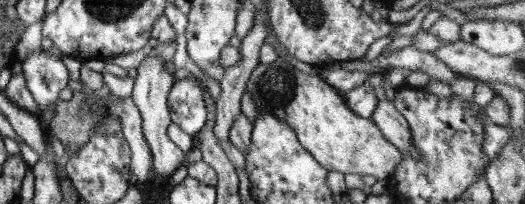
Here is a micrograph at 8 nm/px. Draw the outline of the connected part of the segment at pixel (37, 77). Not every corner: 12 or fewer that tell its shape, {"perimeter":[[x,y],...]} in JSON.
{"perimeter":[[54,51],[31,52],[21,66],[39,117],[67,88]]}

